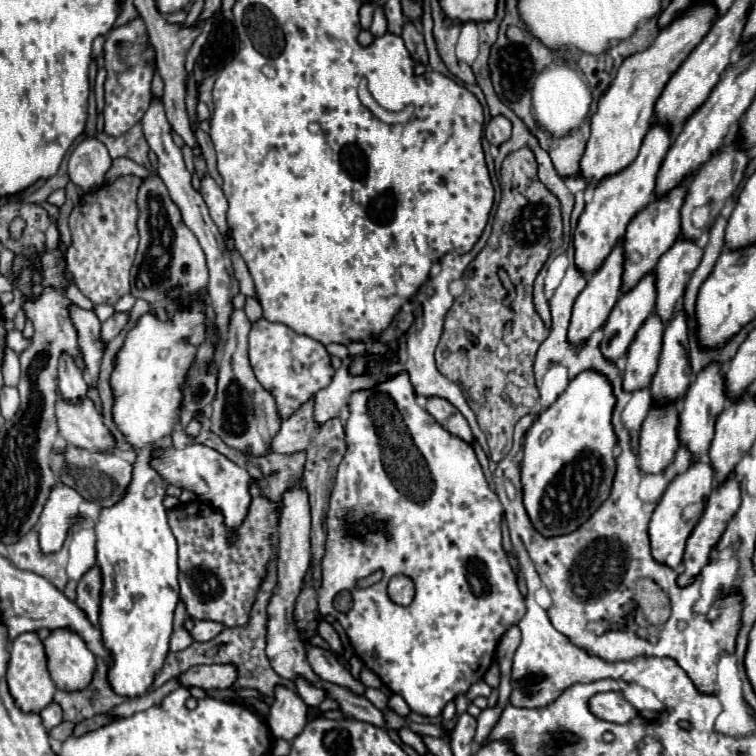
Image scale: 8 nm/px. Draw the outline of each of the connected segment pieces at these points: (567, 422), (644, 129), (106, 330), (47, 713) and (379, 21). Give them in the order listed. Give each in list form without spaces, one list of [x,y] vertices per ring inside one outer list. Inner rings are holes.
[[[596,371],[574,377],[554,405],[538,415],[524,435],[522,497],[532,527],[542,537],[572,533],[608,499],[616,473],[612,427],[614,393],[608,379]]]
[[[700,1],[692,5],[686,13],[682,13],[668,27],[664,27],[646,51],[636,53],[622,63],[622,67],[618,69],[618,77],[600,97],[598,111],[590,121],[590,139],[580,161],[580,177],[586,181],[586,185],[598,183],[626,169],[626,165],[634,161],[642,145],[642,139],[650,129],[656,99],[660,97],[668,79],[682,65],[682,61],[704,39],[704,35],[712,27],[714,17],[716,9],[710,3]]]
[[[114,313],[108,321],[102,323],[102,341],[114,339],[128,321],[128,313]]]
[[[50,703],[48,707],[44,707],[42,709],[42,721],[44,721],[44,727],[50,731],[52,727],[56,727],[58,723],[62,723],[62,709],[60,709],[60,705],[58,703]]]
[[[376,5],[374,21],[372,21],[370,33],[372,33],[374,37],[380,37],[380,35],[384,35],[384,33],[386,33],[386,17],[384,17],[384,7],[382,7],[382,5]]]

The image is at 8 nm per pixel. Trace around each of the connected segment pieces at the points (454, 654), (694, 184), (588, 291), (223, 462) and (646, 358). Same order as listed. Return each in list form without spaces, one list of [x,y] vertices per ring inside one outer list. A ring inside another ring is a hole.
[[[404,371],[394,375],[392,379],[376,385],[374,389],[354,391],[350,395],[348,405],[350,405],[350,417],[346,421],[346,447],[348,449],[346,449],[346,455],[344,455],[340,467],[338,467],[336,483],[334,483],[334,489],[332,489],[332,495],[330,495],[330,507],[328,507],[328,513],[326,513],[328,537],[326,537],[326,551],[324,551],[324,557],[320,561],[322,581],[320,581],[320,587],[318,587],[318,611],[322,615],[334,615],[340,621],[340,625],[344,627],[344,631],[350,639],[350,645],[352,645],[354,653],[362,659],[362,663],[370,671],[374,671],[380,677],[380,681],[392,693],[400,695],[410,705],[412,711],[416,711],[420,715],[426,715],[426,717],[436,717],[436,715],[442,713],[442,709],[448,701],[452,701],[456,695],[464,695],[470,689],[472,683],[484,679],[484,675],[486,675],[486,671],[492,663],[494,649],[496,649],[500,637],[512,625],[518,625],[518,621],[526,613],[524,597],[522,597],[522,593],[516,585],[514,571],[512,571],[512,567],[508,563],[508,557],[502,549],[502,511],[504,509],[502,509],[502,503],[498,501],[498,495],[490,489],[472,445],[462,441],[460,437],[454,437],[452,433],[448,433],[442,425],[438,425],[438,421],[434,421],[434,417],[430,417],[430,413],[426,409],[422,409],[416,403],[414,387],[412,387],[412,383],[410,383],[410,379]],[[362,517],[378,517],[378,521],[386,521],[386,533],[382,533],[382,529],[366,529],[366,533],[350,533],[350,529],[346,529],[346,523],[354,525],[354,521],[362,521]],[[378,571],[382,571],[382,575],[374,585],[364,587],[364,589],[356,587],[356,579],[372,579],[372,575],[378,573]],[[394,575],[406,575],[414,581],[416,595],[414,595],[414,599],[408,607],[396,605],[388,597],[386,587],[388,587],[388,581]],[[344,589],[352,591],[352,609],[348,613],[338,613],[332,607],[332,601]]]
[[[734,143],[726,145],[722,151],[718,151],[708,163],[704,163],[692,177],[690,181],[690,187],[686,189],[686,197],[684,197],[684,205],[680,209],[680,225],[682,225],[682,233],[680,237],[686,237],[686,241],[698,241],[700,235],[702,235],[702,229],[694,229],[692,221],[690,221],[690,215],[694,211],[694,207],[700,207],[700,205],[706,205],[710,207],[710,215],[712,219],[716,219],[726,203],[726,199],[736,191],[736,187],[740,185],[742,181],[742,175],[744,175],[744,169],[746,169],[746,161],[748,161],[748,155],[740,149],[736,149]]]
[[[620,243],[606,257],[604,265],[592,275],[592,279],[588,281],[588,285],[584,287],[584,291],[578,295],[578,299],[574,303],[574,311],[572,311],[572,319],[570,319],[570,327],[568,327],[568,341],[570,341],[570,345],[578,347],[580,343],[588,341],[590,335],[606,323],[606,317],[610,315],[610,309],[616,305],[616,299],[620,295],[622,271],[624,271],[622,265],[624,265],[624,253],[622,253],[622,243]]]
[[[190,443],[184,449],[166,445],[166,447],[156,449],[152,467],[160,473],[160,477],[166,483],[176,485],[186,491],[192,491],[198,497],[198,501],[204,501],[204,503],[212,505],[214,509],[218,509],[224,515],[224,525],[228,531],[236,531],[238,525],[242,525],[242,521],[246,519],[250,501],[252,501],[250,475],[246,469],[238,467],[236,463],[232,463],[218,451],[214,451],[206,445],[198,445],[198,443]]]
[[[652,313],[644,321],[642,329],[638,331],[636,339],[628,349],[626,373],[622,381],[622,387],[626,391],[638,391],[650,385],[658,367],[660,349],[662,349],[662,321],[658,315]]]

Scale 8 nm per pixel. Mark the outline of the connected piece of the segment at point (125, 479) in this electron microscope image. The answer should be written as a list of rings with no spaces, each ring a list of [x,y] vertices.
[[[74,445],[56,447],[52,453],[50,467],[54,475],[68,487],[76,489],[84,499],[98,503],[100,507],[112,507],[118,503],[130,483],[132,465],[112,453],[90,453],[86,449],[78,449]]]

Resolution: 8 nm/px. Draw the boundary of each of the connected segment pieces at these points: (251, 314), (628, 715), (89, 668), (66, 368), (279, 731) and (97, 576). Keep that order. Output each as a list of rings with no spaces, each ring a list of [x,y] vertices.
[[[248,297],[248,299],[246,299],[244,313],[248,315],[248,319],[250,319],[250,321],[256,321],[256,319],[260,319],[260,317],[262,317],[262,307],[260,307],[260,303],[258,303],[256,299]]]
[[[596,693],[592,699],[590,699],[590,711],[596,715],[596,717],[602,717],[604,721],[610,721],[610,723],[628,723],[638,715],[638,711],[626,701],[622,699],[620,693]]]
[[[54,629],[44,641],[44,649],[52,681],[58,689],[72,693],[90,685],[96,669],[96,657],[78,635],[70,629]]]
[[[62,353],[62,357],[58,359],[58,387],[62,395],[72,403],[82,399],[88,389],[82,371],[76,367],[74,359],[68,353]]]
[[[278,685],[278,689],[274,689],[274,703],[268,717],[274,737],[292,741],[304,729],[306,713],[306,703],[296,695],[296,691],[292,691],[292,687]]]
[[[94,565],[78,581],[78,597],[76,597],[76,605],[88,615],[92,625],[98,625],[100,591],[102,591],[102,573],[100,573],[98,565]]]

